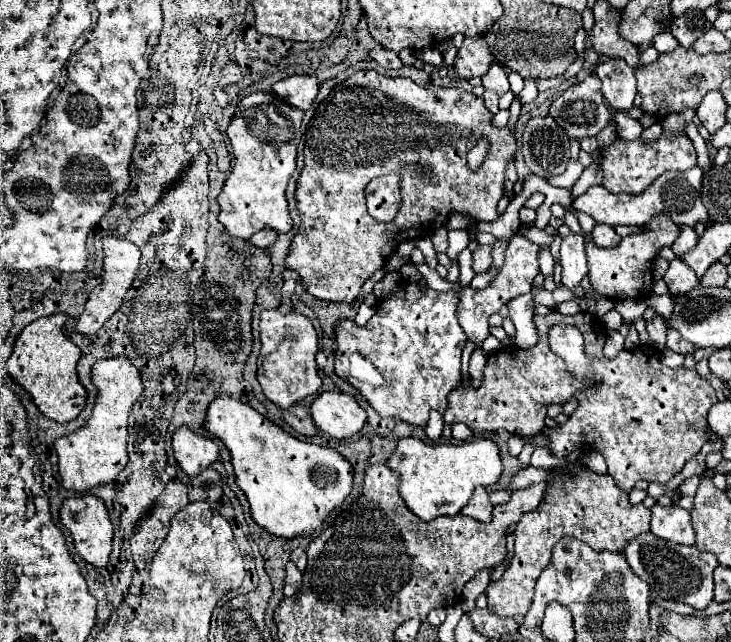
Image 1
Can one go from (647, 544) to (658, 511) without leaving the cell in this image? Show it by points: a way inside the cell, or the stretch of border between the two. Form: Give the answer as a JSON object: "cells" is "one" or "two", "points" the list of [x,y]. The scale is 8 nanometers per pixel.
{"cells":"two","points":[[650,532],[671,543],[688,546],[695,544]]}

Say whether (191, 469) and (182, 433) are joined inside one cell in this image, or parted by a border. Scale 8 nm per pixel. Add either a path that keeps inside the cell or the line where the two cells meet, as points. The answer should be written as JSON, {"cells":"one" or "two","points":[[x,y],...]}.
{"cells":"one","points":[[195,460]]}

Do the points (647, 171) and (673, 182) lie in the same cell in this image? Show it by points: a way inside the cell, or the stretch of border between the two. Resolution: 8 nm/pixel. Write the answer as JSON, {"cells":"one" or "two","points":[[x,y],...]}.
{"cells":"two","points":[[602,185],[611,193],[627,192],[632,194],[632,196],[637,196],[644,193],[663,173],[669,171],[688,171],[697,164]]}

